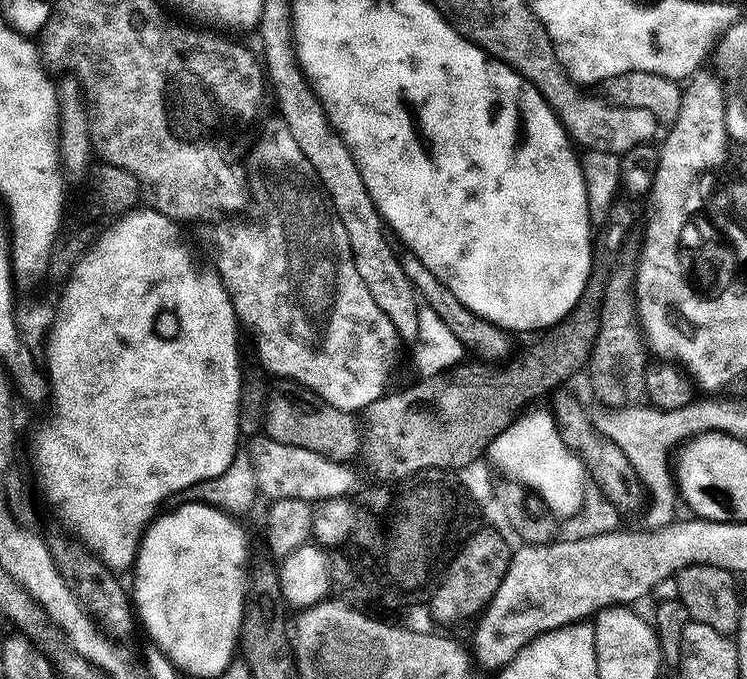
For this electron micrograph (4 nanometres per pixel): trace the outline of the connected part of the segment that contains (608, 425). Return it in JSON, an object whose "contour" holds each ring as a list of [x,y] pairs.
{"contour":[[[648,404],[616,409],[604,408],[600,410],[600,416],[595,417],[594,420],[597,431],[619,446],[619,449],[630,459],[630,464],[634,466],[641,485],[647,490],[647,493],[649,490],[654,501],[651,502],[648,508],[647,524],[645,525],[654,532],[671,527],[675,523],[677,519],[676,502],[678,504],[680,500],[673,471],[672,474],[670,472],[669,448],[658,448],[658,452],[650,453],[650,438],[642,438],[642,432],[656,432],[660,411],[660,408],[654,408]]]}

